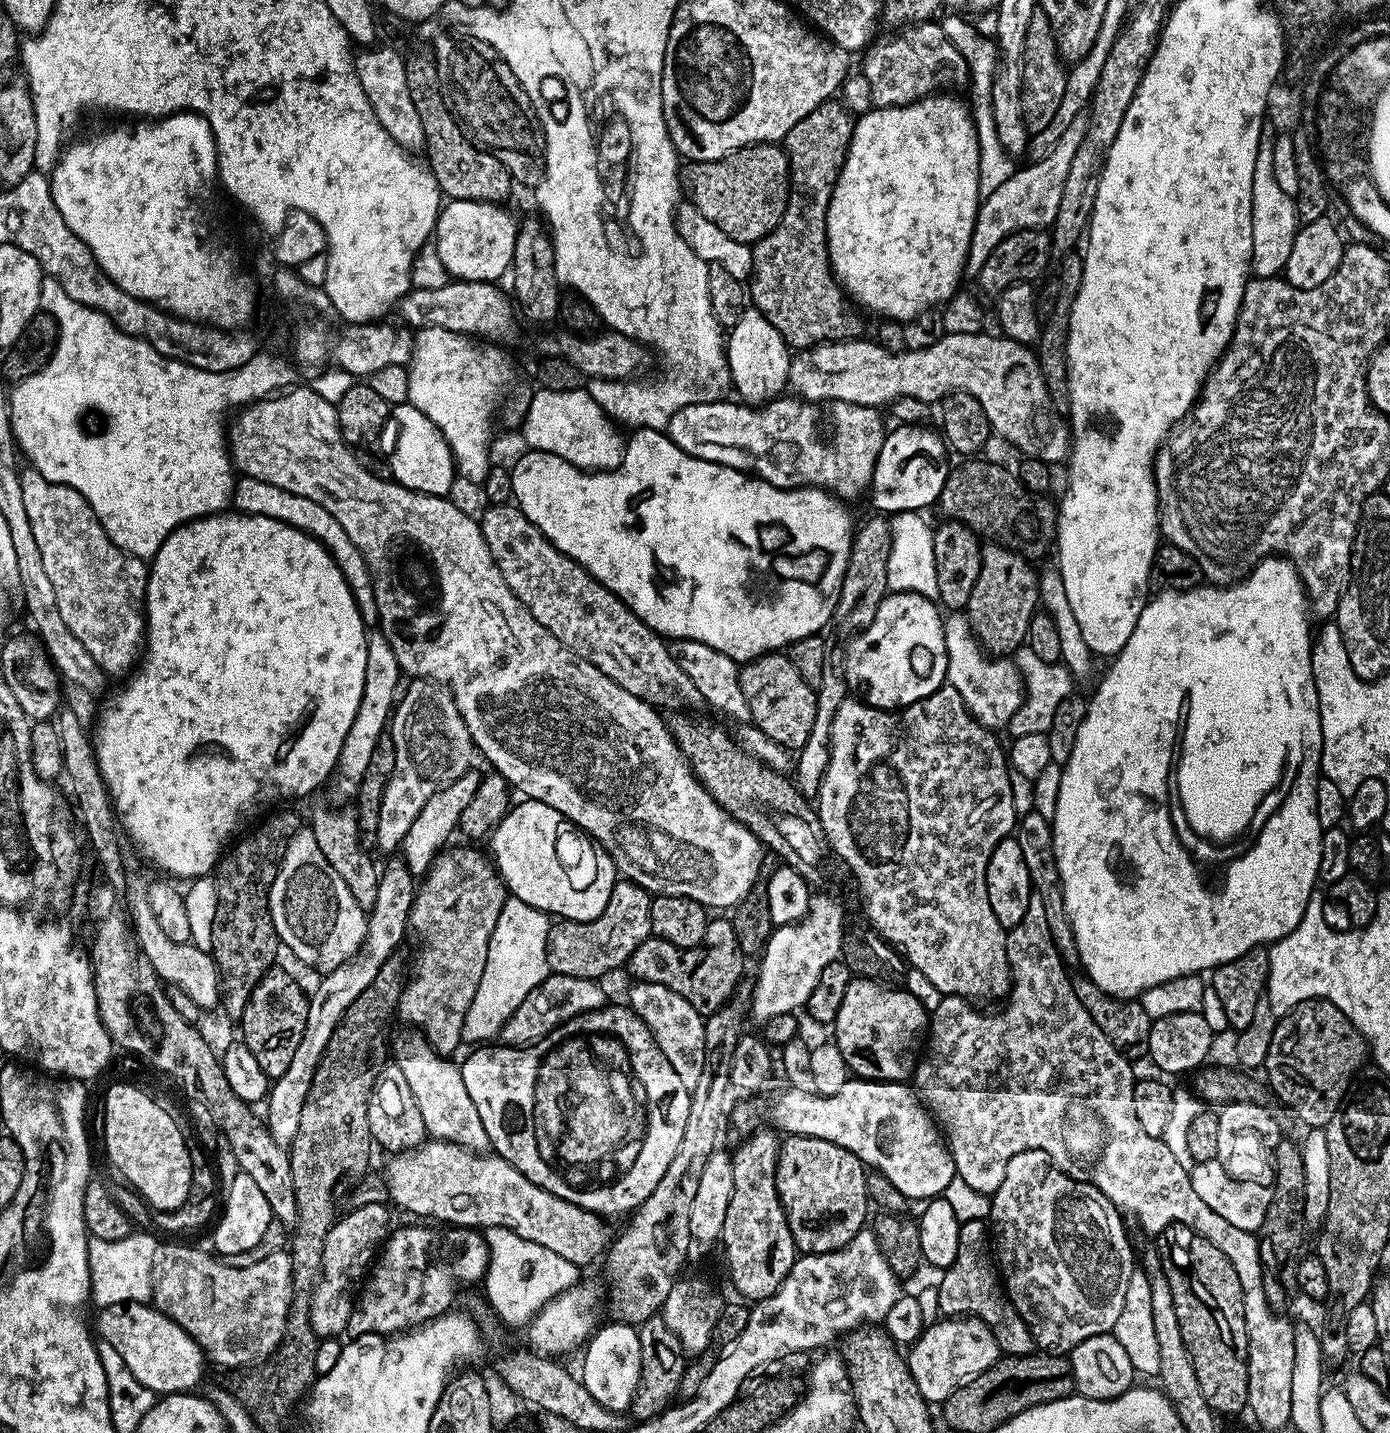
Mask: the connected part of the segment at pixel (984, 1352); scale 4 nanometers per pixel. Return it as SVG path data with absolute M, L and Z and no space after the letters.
M977 1316L940 1318L937 1324L929 1323L916 1343L907 1349L908 1369L929 1405L940 1406L962 1386L974 1382L1002 1353L994 1334Z

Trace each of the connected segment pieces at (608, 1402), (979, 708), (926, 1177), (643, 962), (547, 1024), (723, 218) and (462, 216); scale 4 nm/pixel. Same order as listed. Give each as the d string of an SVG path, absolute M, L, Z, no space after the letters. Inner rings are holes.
M611 1322L597 1327L587 1341L584 1352L583 1384L610 1411L627 1413L632 1406L632 1399L638 1386L640 1367L642 1366L642 1350L640 1334L633 1325L627 1322Z
M949 611L942 621L948 659L947 683L954 690L958 690L958 694L962 694L962 702L968 707L968 713L983 728L1007 729L1014 710L1018 710L1018 706L1022 706L1024 701L1024 679L1020 677L1019 668L1011 659L997 658L980 647L980 641L973 634L963 611Z
M850 1078L846 1086L838 1090L838 1094L829 1096L788 1086L768 1108L768 1120L773 1124L769 1125L788 1136L813 1136L834 1142L834 1146L850 1150L850 1154L854 1154L869 1169L885 1175L909 1201L927 1202L943 1197L946 1186L957 1179L956 1167L952 1161L952 1151L948 1148L937 1121L930 1115L919 1095L911 1087L908 1089L908 1086L904 1082Z
M709 919L708 929L702 942L693 948L679 948L670 942L649 935L634 950L628 959L626 972L629 972L636 982L650 982L658 986L666 986L674 990L674 994L682 994L694 1010L702 1014L711 1014L723 1008L733 999L736 987L740 984L740 975L744 972L746 957L738 946L738 938L734 938L734 926L731 919Z
M550 974L533 992L526 994L526 1002L522 1002L522 1006L510 1014L499 1039L508 1046L531 1046L537 1044L543 1036L549 1036L565 1020L605 1007L604 992L598 985L596 980Z
M779 143L749 144L747 148L740 148L731 152L729 156L723 156L717 160L693 160L685 163L680 170L680 182L683 195L687 203L694 205L718 230L726 230L730 238L734 238L743 244L755 244L770 230L778 226L783 218L788 205L788 193L790 191L790 179L788 180L789 153L782 150Z
M448 200L441 207L434 233L442 266L446 266L449 277L457 280L499 281L499 276L511 269L517 227L517 217L512 217L499 203Z

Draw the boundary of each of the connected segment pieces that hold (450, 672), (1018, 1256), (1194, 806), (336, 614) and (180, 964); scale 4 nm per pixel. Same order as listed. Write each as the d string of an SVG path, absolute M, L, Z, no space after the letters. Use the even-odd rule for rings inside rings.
M292 386L287 390L281 391L279 394L273 395L269 399L258 400L254 404L249 404L239 409L235 419L236 418L237 420L234 421L233 424L231 421L230 427L226 432L226 439L235 471L249 476L250 478L258 478L262 482L270 482L270 486L278 486L282 490L290 490L290 494L302 494L302 498L310 498L310 502L318 502L318 506L322 506L325 510L330 510L330 514L334 514L334 518L338 518L338 522L342 522L342 530L346 530L346 535L350 537L350 542L354 542L354 546L358 546L358 550L362 550L362 558L366 558L366 566L372 572L372 585L374 586L374 598L376 599L376 619L378 621L378 628L379 631L383 632L386 642L390 642L390 650L394 650L394 658L398 658L398 666L400 667L401 673L408 678L434 680L437 684L443 684L445 688L452 691L452 697L458 706L458 710L462 716L462 722L466 722L466 730L470 730L470 738L472 739L475 751L479 753L479 755L481 752L481 754L492 763L491 767L499 772L515 791L517 788L517 790L521 792L519 794L521 797L529 800L537 800L538 802L546 802L546 806L554 806L554 810L561 812L561 814L564 815L570 823L575 824L581 832L591 836L593 841L595 841L601 849L607 850L610 853L612 861L616 863L616 871L621 877L631 880L632 883L637 884L639 888L644 888L650 894L685 896L712 910L715 910L715 908L728 908L727 910L735 909L736 905L746 898L746 894L752 889L752 885L761 879L760 852L762 853L762 845L759 838L757 838L749 828L742 826L742 822L735 820L729 812L722 810L718 806L718 802L715 798L700 785L700 779L695 776L688 761L685 760L683 754L680 753L680 748L676 745L676 739L672 737L669 725L666 723L666 720L663 720L663 718L660 717L663 715L661 715L653 705L647 704L645 700L640 700L637 696L630 694L626 690L622 690L622 686L615 684L615 682L606 674L602 674L602 670L598 670L590 662L580 659L576 653L570 651L562 641L558 638L554 638L554 634L547 632L547 630L534 619L531 611L521 604L520 600L510 590L510 586L504 581L504 572L496 565L496 557L493 550L489 547L488 539L484 537L483 527L478 523L478 520L476 524L475 518L467 516L458 505L451 504L451 499L443 496L427 496L421 492L412 492L408 488L403 488L401 484L397 484L396 481L391 478L385 478L385 480L383 480L382 477L375 476L372 472L367 472L367 470L360 465L359 458L356 457L359 455L357 455L353 449L349 448L342 438L340 427L338 426L338 418L336 417L336 405L326 402L326 398L319 396L311 386L304 386L304 388L295 388L295 386Z
M1042 1150L1014 1154L1006 1166L1002 1186L990 1199L998 1271L1009 1300L1027 1322L1037 1345L1052 1354L1068 1354L1086 1338L1111 1333L1126 1306L1128 1288L1134 1283L1132 1244L1120 1209L1093 1184L1057 1168Z
M1273 554L1264 557L1254 565L1251 572L1242 580L1227 586L1201 586L1191 588L1185 592L1160 590L1145 603L1142 614L1138 618L1138 626L1134 626L1134 634L1126 638L1126 646L1117 652L1104 681L1095 685L1096 693L1088 700L1086 718L1082 718L1082 726L1078 726L1078 738L1074 738L1074 750L1070 750L1070 758L1059 769L1060 781L1056 784L1056 805L1050 811L1052 825L1052 841L1054 842L1054 858L1058 862L1058 874L1062 882L1062 890L1066 898L1066 914L1070 918L1070 926L1074 926L1074 942L1078 942L1080 968L1085 972L1087 979L1093 980L1106 994L1117 996L1120 1000L1138 998L1146 990L1160 986L1162 982L1170 982L1174 978L1194 976L1215 970L1221 964L1230 962L1246 950L1271 945L1286 934L1290 934L1302 922L1302 914L1306 910L1308 900L1317 891L1319 876L1319 858L1322 854L1323 831L1318 822L1316 813L1316 781L1320 779L1320 755L1322 754L1322 726L1320 725L1320 707L1318 706L1318 690L1314 686L1312 673L1312 642L1313 633L1308 633L1310 621L1310 605L1304 590L1304 583L1300 580L1298 570L1292 561Z
M228 510L223 514L203 516L197 520L192 520L188 524L183 524L180 528L175 528L173 532L164 539L162 546L150 561L148 585L146 586L146 594L144 595L144 611L146 613L146 643L142 648L142 659L137 663L131 675L123 681L125 684L105 702L104 709L101 710L100 717L96 720L96 732L94 728L96 765L100 771L101 779L104 780L108 799L111 807L114 809L115 819L118 821L119 827L120 824L124 827L124 832L132 839L133 846L136 847L154 867L161 868L161 870L164 871L161 873L167 874L172 878L181 876L184 882L191 882L195 880L197 876L207 876L215 869L222 853L225 851L226 845L241 831L239 828L242 827L259 808L265 807L264 809L267 809L277 802L288 802L291 796L308 796L315 788L320 788L327 782L328 775L330 775L330 780L333 773L337 771L340 763L342 742L346 742L346 730L350 730L350 722L354 722L354 714L358 714L358 706L362 702L362 690L364 689L364 679L366 678L366 654L368 653L366 625L364 619L360 616L360 611L354 602L352 591L346 582L346 578L342 574L342 570L334 562L332 555L327 552L314 537L310 534L306 534L302 530L298 530L294 526L290 526L286 522L278 522L274 518L266 518L265 516L248 516L245 512L237 512L235 510Z
M129 881L124 894L128 906L128 917L132 934L137 947L150 962L151 968L155 970L157 979L167 985L176 987L186 994L199 1006L201 1010L216 1008L220 999L219 972L216 969L216 961L209 953L198 950L192 943L175 943L172 939L166 938L163 934L154 912L150 909L147 885Z

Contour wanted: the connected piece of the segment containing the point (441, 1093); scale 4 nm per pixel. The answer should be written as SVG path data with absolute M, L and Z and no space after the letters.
M411 1035L397 1038L394 1062L402 1074L406 1074L406 1082L414 1093L414 1102L418 1102L418 1110L422 1110L422 1122L426 1122L429 1137L461 1144L473 1152L484 1152L489 1147L486 1126L482 1126L482 1118L478 1118L478 1106L474 1106L474 1101L470 1099L459 1067L455 1063L452 1065L451 1059L435 1052L427 1040Z

